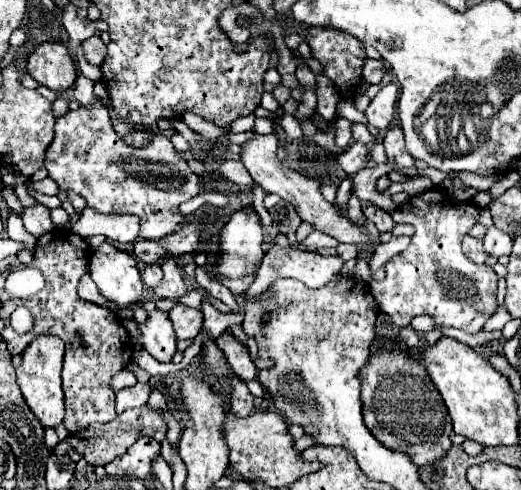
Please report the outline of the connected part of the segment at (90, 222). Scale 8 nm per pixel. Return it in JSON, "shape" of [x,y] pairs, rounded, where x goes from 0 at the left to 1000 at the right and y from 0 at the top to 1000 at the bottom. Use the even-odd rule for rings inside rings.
{"shape":[[[161,424],[150,453],[138,469],[157,482],[173,486],[184,478],[203,482],[215,494],[257,494],[269,482],[269,445],[250,437],[196,437],[180,424]]]}

